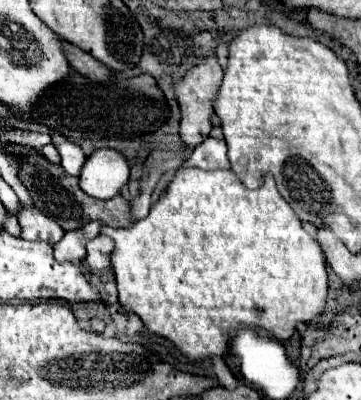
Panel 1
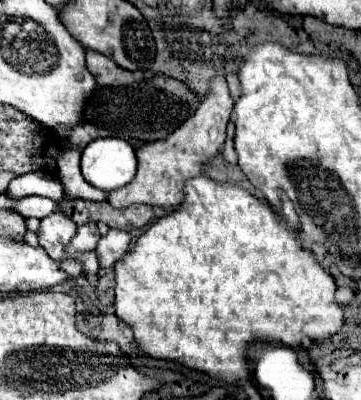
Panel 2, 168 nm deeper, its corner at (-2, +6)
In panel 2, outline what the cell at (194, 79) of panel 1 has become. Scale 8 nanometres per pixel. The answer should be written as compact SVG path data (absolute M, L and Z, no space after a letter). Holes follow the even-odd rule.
M214 78L210 92L204 96L198 110L172 134L164 140L156 140L144 144L136 150L138 172L126 188L118 188L118 192L108 194L108 202L114 208L128 208L132 204L150 204L174 210L184 200L184 184L186 180L200 176L204 164L214 160L220 154L220 148L226 140L226 124L230 120L234 100L228 92L228 84L224 78Z

